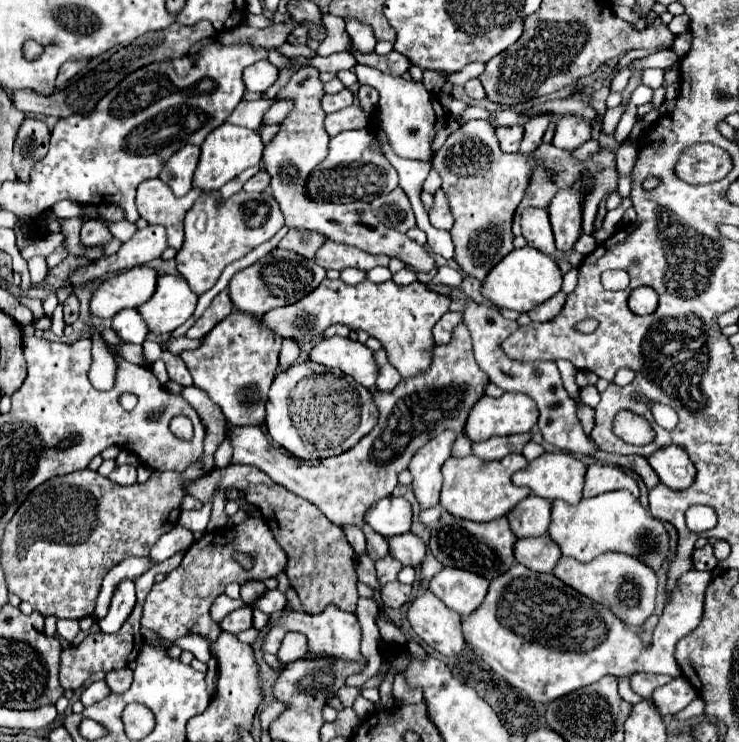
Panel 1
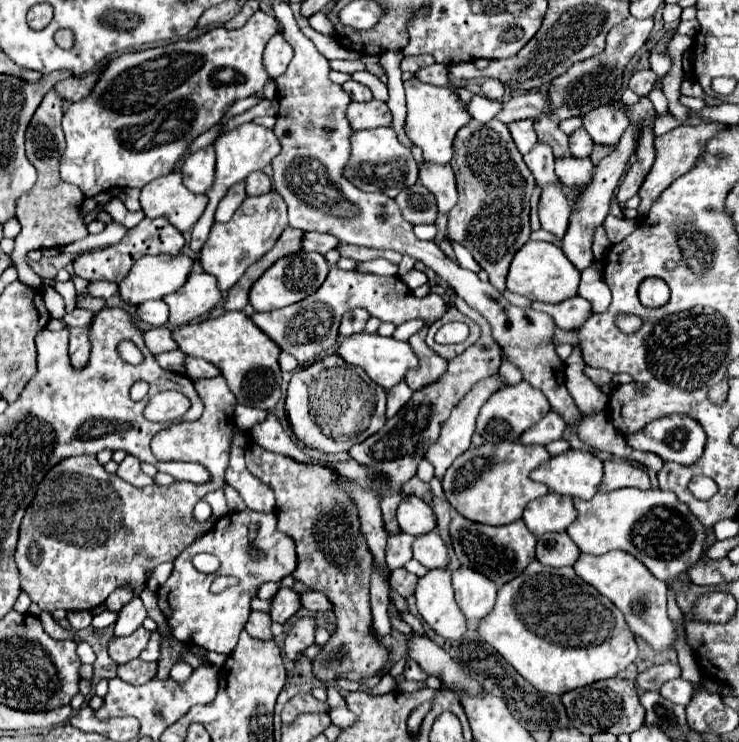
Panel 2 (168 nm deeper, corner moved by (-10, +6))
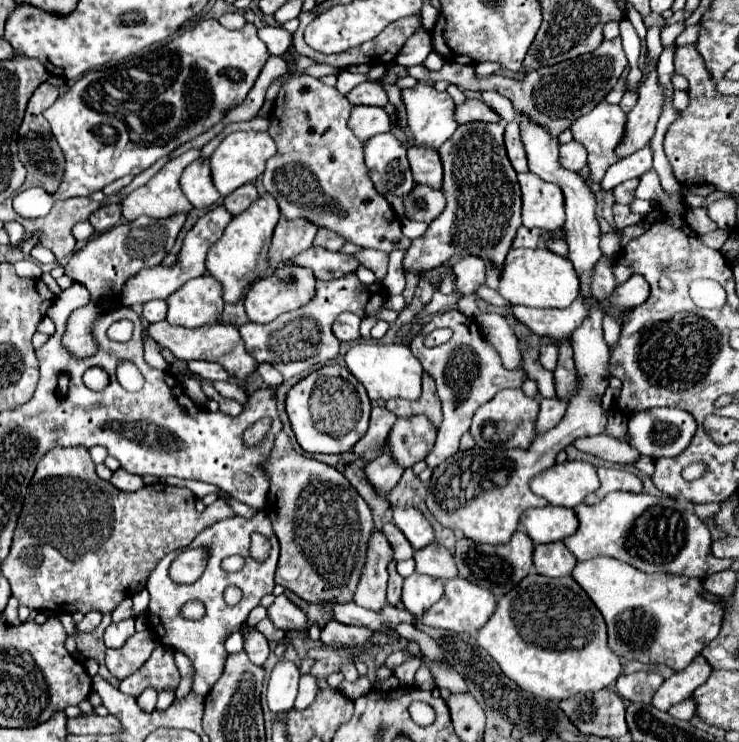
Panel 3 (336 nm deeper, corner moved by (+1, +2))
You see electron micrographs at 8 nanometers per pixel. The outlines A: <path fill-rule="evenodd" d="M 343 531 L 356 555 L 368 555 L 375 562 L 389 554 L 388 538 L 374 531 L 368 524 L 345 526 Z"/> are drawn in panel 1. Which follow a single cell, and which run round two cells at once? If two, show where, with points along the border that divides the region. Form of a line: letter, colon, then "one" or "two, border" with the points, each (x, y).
A: two, border (360, 526), (359, 528), (365, 537), (368, 554)

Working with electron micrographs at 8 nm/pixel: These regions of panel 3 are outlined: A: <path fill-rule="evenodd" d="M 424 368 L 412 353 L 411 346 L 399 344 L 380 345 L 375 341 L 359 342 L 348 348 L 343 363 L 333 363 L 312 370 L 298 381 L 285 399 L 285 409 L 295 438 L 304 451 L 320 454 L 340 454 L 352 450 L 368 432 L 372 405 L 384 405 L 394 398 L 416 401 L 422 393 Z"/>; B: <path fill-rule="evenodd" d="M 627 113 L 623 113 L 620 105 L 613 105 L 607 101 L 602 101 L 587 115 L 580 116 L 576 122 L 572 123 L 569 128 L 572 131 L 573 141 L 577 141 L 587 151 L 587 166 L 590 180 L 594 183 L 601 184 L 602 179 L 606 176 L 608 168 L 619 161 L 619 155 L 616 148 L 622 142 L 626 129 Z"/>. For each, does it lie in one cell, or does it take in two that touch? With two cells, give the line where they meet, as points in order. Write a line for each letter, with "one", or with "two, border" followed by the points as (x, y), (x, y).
A: two, border (343, 362), (347, 370), (364, 387), (372, 404)
B: one

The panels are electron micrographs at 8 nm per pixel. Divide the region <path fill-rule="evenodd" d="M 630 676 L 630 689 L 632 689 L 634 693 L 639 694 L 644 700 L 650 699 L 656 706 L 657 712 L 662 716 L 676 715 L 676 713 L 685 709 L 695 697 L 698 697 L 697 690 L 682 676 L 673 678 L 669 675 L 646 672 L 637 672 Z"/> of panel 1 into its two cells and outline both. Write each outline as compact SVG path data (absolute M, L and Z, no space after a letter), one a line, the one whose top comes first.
M637 672L630 676L630 689L632 689L634 693L639 694L644 700L650 699L653 691L655 691L657 687L662 687L662 685L666 685L674 679L669 675L646 672Z
M682 676L672 679L668 684L657 687L650 701L662 716L676 715L698 697L697 690Z

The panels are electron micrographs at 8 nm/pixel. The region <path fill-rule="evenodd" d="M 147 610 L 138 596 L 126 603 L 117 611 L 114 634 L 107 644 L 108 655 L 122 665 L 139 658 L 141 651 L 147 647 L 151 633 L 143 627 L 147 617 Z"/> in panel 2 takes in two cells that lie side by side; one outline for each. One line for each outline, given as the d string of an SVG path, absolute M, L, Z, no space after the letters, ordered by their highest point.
M133 596L129 603L117 611L117 620L114 624L115 636L126 637L131 635L133 631L136 631L136 628L143 626L147 616L143 601L138 596Z
M143 626L136 628L131 635L126 637L113 637L107 644L108 655L111 659L122 665L139 658L141 651L147 647L151 633Z

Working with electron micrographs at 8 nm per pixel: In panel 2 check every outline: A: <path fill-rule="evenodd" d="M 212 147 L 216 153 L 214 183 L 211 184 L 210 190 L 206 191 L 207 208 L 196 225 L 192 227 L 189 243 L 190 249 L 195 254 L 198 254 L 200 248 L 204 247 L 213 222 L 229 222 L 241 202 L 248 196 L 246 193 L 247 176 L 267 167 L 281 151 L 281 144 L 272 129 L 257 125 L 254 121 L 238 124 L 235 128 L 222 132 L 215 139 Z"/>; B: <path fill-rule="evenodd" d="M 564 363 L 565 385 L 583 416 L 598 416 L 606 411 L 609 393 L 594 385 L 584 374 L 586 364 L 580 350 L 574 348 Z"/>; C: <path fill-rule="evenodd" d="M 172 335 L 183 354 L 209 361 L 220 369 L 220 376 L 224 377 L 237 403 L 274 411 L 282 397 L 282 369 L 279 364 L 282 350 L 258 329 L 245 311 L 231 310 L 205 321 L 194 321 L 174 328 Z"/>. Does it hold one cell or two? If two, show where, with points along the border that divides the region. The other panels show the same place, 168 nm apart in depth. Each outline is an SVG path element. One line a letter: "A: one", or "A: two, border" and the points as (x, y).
A: two, border (245, 180), (236, 182), (222, 196), (214, 212), (214, 221)
B: one
C: one

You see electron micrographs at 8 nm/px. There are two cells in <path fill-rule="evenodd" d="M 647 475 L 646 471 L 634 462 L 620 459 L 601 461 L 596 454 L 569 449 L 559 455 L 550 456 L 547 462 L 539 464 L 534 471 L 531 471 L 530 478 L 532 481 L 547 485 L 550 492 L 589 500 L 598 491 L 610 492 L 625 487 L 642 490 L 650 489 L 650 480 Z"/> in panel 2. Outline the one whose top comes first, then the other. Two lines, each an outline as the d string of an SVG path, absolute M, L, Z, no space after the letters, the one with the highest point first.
M569 449L539 464L530 478L547 485L550 492L589 500L598 493L603 474L603 462L596 454Z
M620 459L602 462L604 474L598 487L600 492L610 492L625 487L634 487L642 490L650 489L648 474L636 463Z

